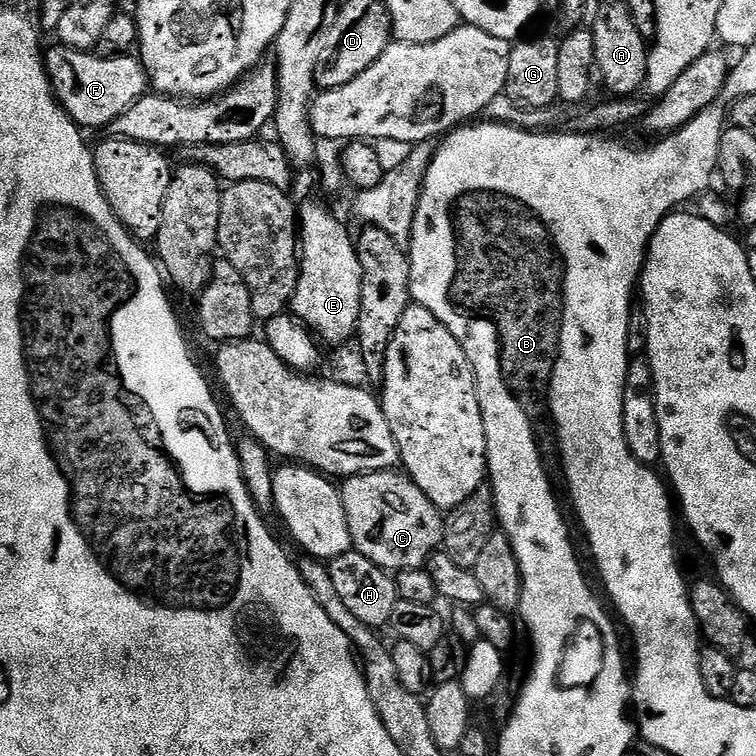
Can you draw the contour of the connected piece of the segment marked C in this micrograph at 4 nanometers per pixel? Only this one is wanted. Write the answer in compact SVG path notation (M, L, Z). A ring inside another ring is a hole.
M400 470L365 472L343 481L342 495L355 551L379 568L395 574L410 568L423 569L446 535L441 509Z

